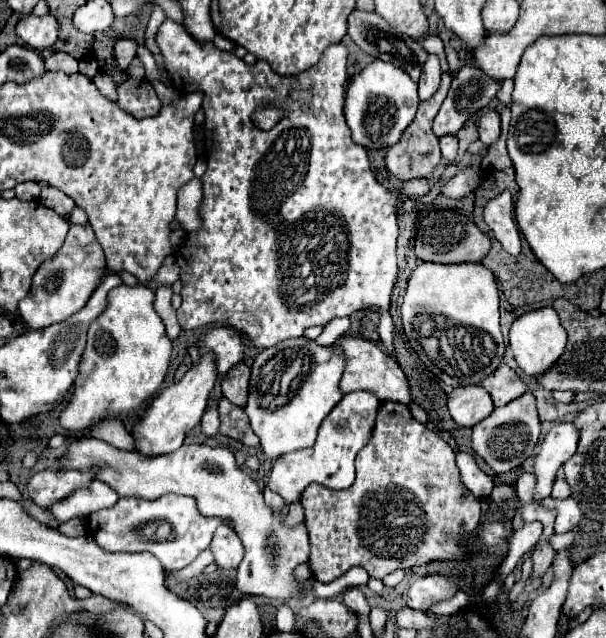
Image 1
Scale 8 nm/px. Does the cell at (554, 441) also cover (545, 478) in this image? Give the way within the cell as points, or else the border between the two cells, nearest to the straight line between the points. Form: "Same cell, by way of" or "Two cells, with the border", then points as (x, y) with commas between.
Same cell, by way of (554, 460)

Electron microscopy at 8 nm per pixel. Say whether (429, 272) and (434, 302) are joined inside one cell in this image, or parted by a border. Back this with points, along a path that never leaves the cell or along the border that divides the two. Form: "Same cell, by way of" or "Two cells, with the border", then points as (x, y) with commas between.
Same cell, by way of (428, 288)

